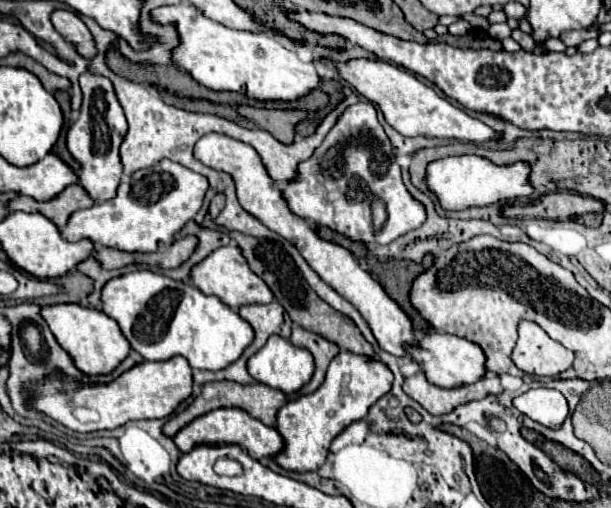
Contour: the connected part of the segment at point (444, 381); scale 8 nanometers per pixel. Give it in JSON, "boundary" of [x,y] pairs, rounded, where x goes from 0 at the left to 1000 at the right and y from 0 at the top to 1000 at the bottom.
{"boundary":[[[705,652],[682,671],[682,679],[663,679],[663,691],[682,711],[702,754],[715,762],[751,762],[758,754],[777,754],[787,738],[794,738],[794,699],[787,683],[777,675],[755,667],[748,659],[732,659],[722,652]]]}

